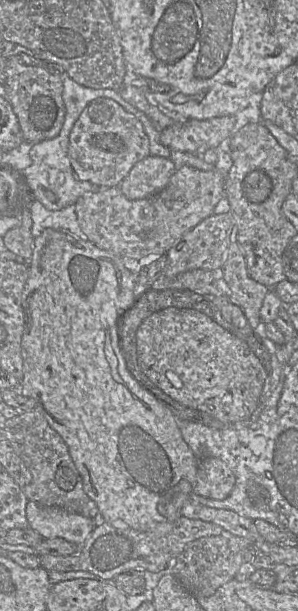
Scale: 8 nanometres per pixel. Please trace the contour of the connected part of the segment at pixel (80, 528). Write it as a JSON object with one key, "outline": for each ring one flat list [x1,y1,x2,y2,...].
{"outline":[[29,500,26,505,29,527,44,539,63,538,83,546,97,521,58,507,42,506]]}

